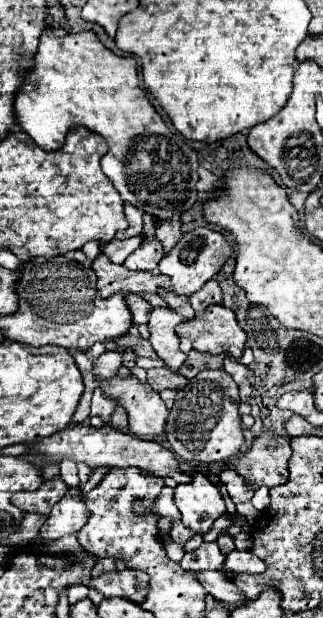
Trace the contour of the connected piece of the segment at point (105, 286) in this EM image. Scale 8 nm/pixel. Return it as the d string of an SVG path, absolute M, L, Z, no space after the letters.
M99 254L91 268L97 274L97 290L101 296L109 298L111 294L155 294L157 288L169 288L169 276L155 274L155 272L131 272L123 264L113 264L105 254Z

